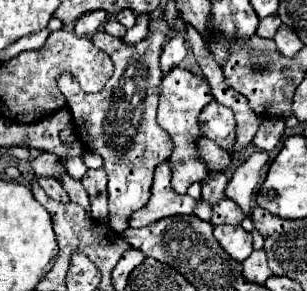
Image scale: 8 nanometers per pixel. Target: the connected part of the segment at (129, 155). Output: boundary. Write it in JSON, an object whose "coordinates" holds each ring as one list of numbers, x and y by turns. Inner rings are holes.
{"coordinates":[[96,32,92,42,100,48,108,48,114,62,114,74,106,86,98,94,86,94,72,76,64,74,58,80,58,86,68,100,76,138,86,146,86,150,104,158,104,170,108,174,108,225,116,234,122,234,129,227,128,219,134,210,146,206,154,168,168,160,174,148,168,132,164,132,156,122,158,86,162,80,160,52,164,38,164,34,156,32,140,44,130,46,106,32]]}

